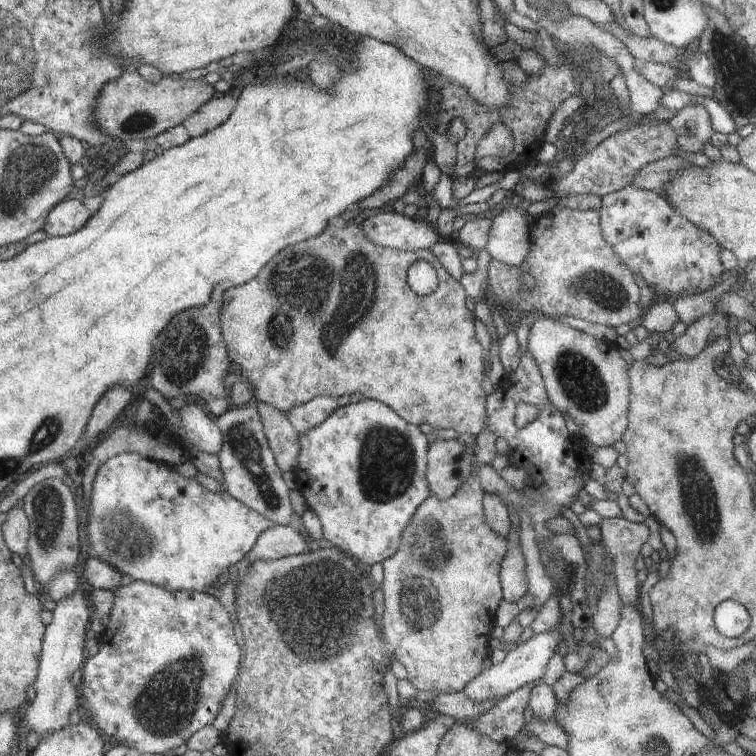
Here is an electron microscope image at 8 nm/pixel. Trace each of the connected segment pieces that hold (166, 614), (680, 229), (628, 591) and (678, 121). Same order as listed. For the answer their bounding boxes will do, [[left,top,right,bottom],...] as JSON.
[[78,581,240,754],[598,185,728,300],[599,518,650,607],[667,104,715,153]]

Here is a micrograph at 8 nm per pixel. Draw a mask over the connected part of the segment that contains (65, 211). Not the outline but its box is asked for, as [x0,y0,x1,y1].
[41,198,91,237]

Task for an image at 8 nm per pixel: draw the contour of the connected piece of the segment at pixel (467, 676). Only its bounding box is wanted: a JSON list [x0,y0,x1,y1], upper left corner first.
[381,427,508,692]

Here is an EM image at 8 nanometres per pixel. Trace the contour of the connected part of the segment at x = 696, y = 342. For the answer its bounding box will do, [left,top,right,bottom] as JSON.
[672,311,728,358]

